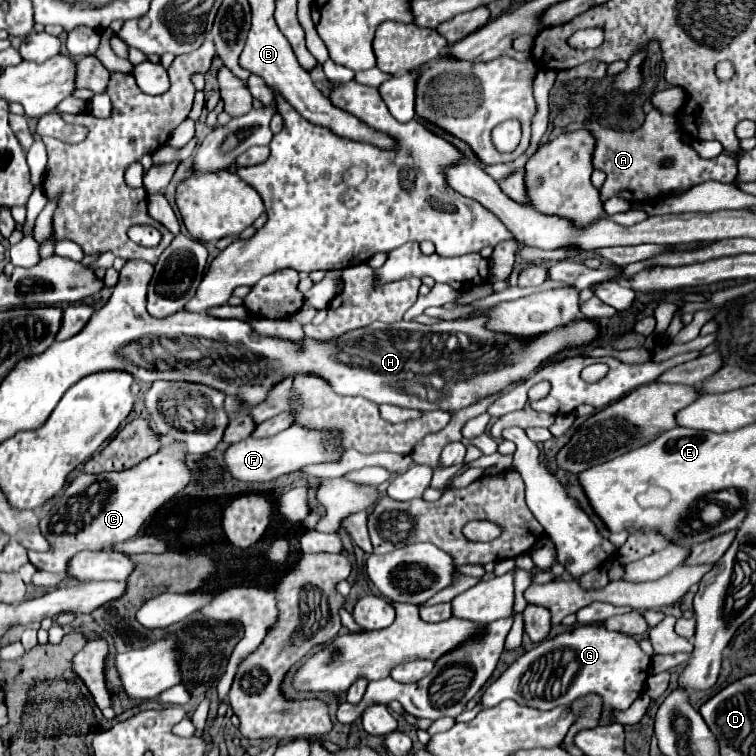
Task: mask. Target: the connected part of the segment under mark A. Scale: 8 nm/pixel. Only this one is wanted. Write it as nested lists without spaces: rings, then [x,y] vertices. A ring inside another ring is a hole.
[[[650,110],[646,114],[646,122],[636,132],[614,132],[596,122],[572,122],[562,128],[562,132],[572,132],[572,128],[588,128],[592,136],[596,136],[596,152],[594,152],[594,168],[606,174],[606,182],[600,190],[600,198],[606,200],[610,196],[620,196],[628,202],[640,204],[654,200],[656,196],[664,196],[670,190],[686,190],[694,184],[702,184],[708,180],[716,182],[732,182],[736,178],[736,158],[722,152],[716,158],[700,158],[692,146],[684,146],[680,140],[680,122],[674,114],[664,114],[660,110]],[[664,158],[672,158],[672,166],[662,168],[660,162]]]

